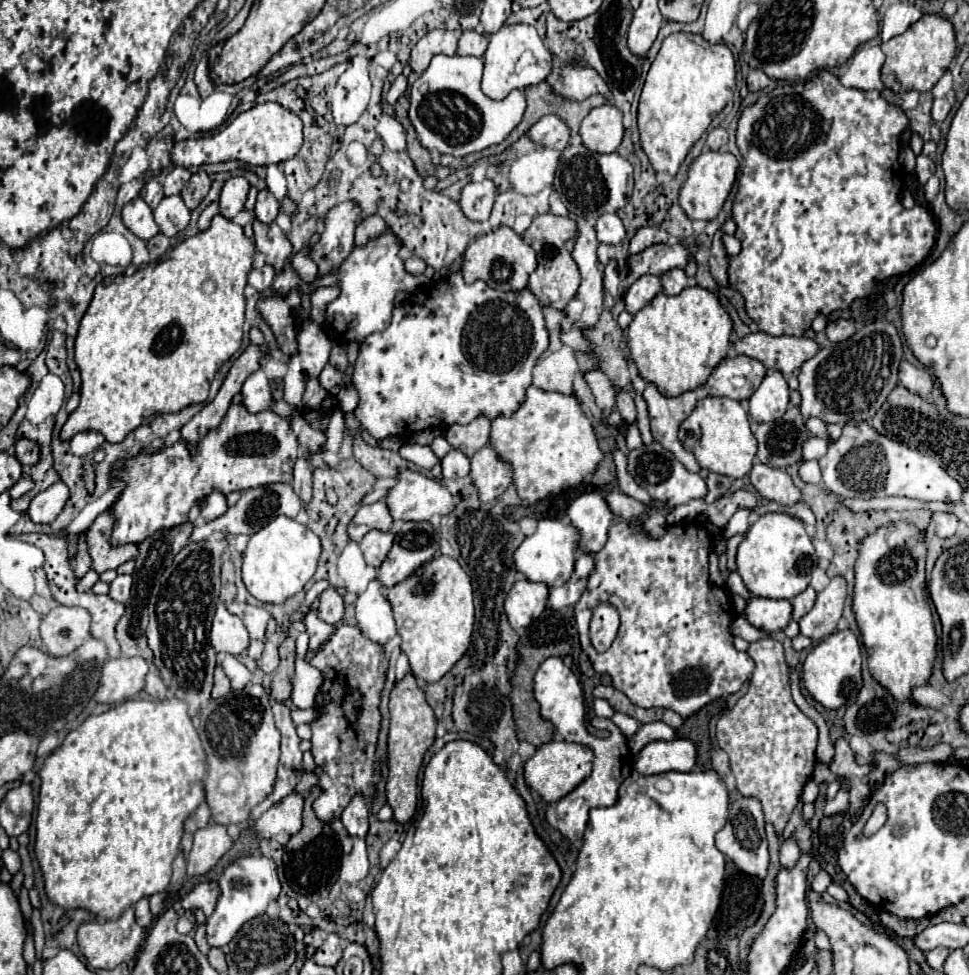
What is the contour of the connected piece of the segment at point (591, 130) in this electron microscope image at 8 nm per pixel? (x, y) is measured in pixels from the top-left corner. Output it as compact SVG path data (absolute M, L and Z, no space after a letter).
M614 105L592 109L580 127L582 143L594 153L614 153L624 137L622 113Z

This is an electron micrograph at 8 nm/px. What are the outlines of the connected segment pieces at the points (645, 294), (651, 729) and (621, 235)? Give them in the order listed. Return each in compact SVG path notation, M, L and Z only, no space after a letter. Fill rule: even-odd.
M656 275L640 277L640 279L630 287L630 293L624 295L626 311L632 313L632 315L638 313L638 311L640 311L648 301L652 301L660 291L662 291L660 277L656 277Z
M656 721L656 723L650 723L650 725L642 725L640 731L632 739L628 739L628 747L630 747L632 753L638 753L646 743L658 741L658 739L672 741L672 739L676 739L676 731L670 725L662 723L662 721Z
M606 213L606 217L598 217L596 221L596 235L600 243L610 243L610 245L626 245L626 229L620 221L618 215Z

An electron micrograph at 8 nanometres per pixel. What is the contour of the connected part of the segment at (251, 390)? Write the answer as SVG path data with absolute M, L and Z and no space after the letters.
M254 371L242 385L242 397L244 397L244 407L250 409L252 413L264 411L268 409L268 405L272 403L272 391L270 391L270 383L268 377L264 375L264 371Z

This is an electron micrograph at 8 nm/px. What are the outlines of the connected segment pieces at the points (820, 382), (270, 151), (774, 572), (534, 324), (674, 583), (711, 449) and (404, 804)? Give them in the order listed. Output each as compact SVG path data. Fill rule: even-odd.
M888 321L864 325L854 337L822 347L812 359L800 367L800 411L806 419L818 417L824 423L856 423L870 421L882 407L890 391L900 383L898 367L902 363L902 341L896 327Z
M262 103L244 113L240 113L228 127L224 127L218 135L202 137L202 139L186 139L178 141L172 149L172 161L184 167L200 167L206 163L222 163L222 161L244 161L248 165L272 165L286 159L292 159L302 145L302 121L284 109L278 103Z
M766 513L754 521L744 535L736 555L738 573L744 585L756 597L792 599L802 593L812 579L812 571L818 565L814 545L806 533L804 523L788 513Z
M450 273L448 277L444 277L442 281L414 293L410 299L406 299L404 303L396 305L392 311L392 321L390 325L380 331L380 333L370 333L362 345L360 345L360 353L358 359L354 363L354 375L352 375L352 383L358 389L360 395L360 403L354 411L354 415L360 419L362 427L368 429L368 433L376 439L386 439L390 435L396 435L400 431L422 431L428 427L450 427L454 423L458 425L468 425L470 421L474 421L476 417L488 417L488 419L496 419L496 417L512 417L518 407L526 401L526 389L532 385L532 367L538 361L538 357L548 349L548 329L544 323L544 315L542 315L542 305L540 301L534 297L534 293L530 289L522 289L522 291L496 291L492 287L488 287L484 281L474 281L474 283L464 283L462 273Z
M620 521L610 527L606 545L596 553L596 569L590 575L588 587L574 609L580 645L588 653L594 671L610 675L612 685L638 707L672 709L680 717L688 719L714 699L738 693L754 671L754 661L750 659L750 655L746 651L738 651L732 645L730 623L734 613L730 593L722 587L712 585L708 579L710 549L712 543L708 531L696 525L678 523L672 529L666 529L664 537L650 539L644 531L632 529L626 521ZM604 601L612 603L618 609L620 631L612 647L604 653L598 653L590 643L588 623L596 603Z
M706 397L706 399L698 401L696 415L700 421L702 435L698 437L698 433L696 435L692 433L692 417L688 417L682 423L680 433L678 433L682 445L692 453L696 453L700 449L696 453L696 455L702 455L702 459L698 459L698 463L712 473L720 473L720 475L726 475L730 479L742 479L744 475L748 475L752 469L754 457L756 457L756 447L758 447L756 437L750 431L748 411L734 399Z
M406 673L390 693L390 735L388 735L388 783L386 797L394 809L394 819L406 823L412 819L418 801L418 771L422 767L422 757L426 749L436 739L436 717L430 709L424 691L418 687L416 677Z

